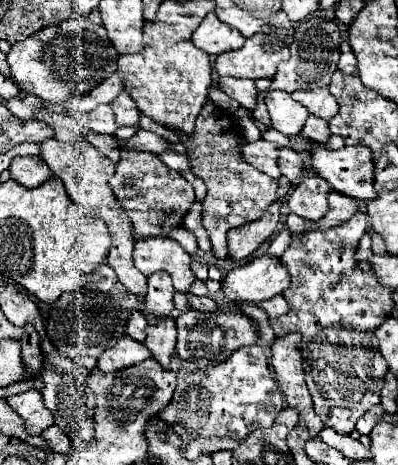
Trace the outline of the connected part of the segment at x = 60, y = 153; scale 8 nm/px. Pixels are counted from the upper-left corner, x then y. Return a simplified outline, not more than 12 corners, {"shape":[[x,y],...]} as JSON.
{"shape":[[88,142],[40,144],[40,158],[76,204],[112,236],[108,266],[134,294],[146,278],[134,266],[130,222],[110,178],[114,164]]}

